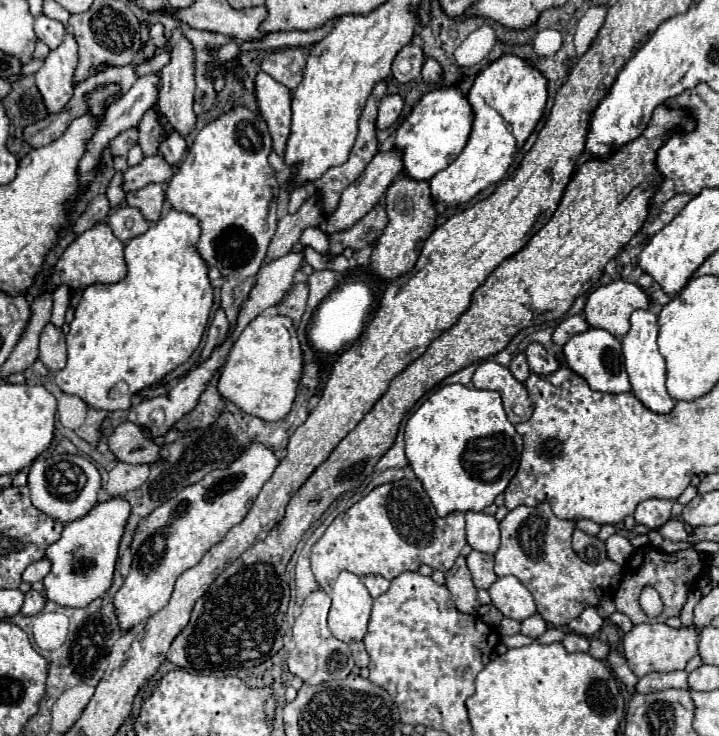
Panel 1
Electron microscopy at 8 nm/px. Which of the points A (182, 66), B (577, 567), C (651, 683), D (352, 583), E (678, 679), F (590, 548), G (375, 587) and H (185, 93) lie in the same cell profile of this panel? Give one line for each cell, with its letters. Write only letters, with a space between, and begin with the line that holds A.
A H
B
C E
D
F
G

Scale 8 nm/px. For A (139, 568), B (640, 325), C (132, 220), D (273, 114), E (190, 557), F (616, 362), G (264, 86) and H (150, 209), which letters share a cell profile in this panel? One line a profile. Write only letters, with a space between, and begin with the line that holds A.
A E
B
C
D G
F
H

